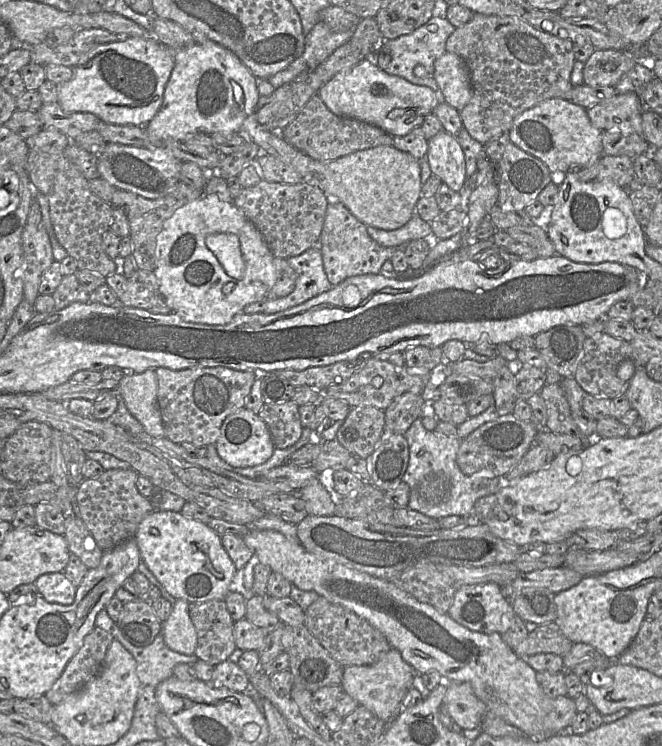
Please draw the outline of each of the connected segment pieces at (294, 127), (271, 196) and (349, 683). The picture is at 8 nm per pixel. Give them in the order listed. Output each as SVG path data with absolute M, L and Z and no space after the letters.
M317 94L307 102L296 118L279 134L292 147L321 162L331 162L361 150L393 145L392 135L374 125L336 116Z
M262 179L250 188L243 188L241 194L234 199L235 205L249 219L263 235L274 257L288 259L298 256L319 244L324 226L326 210L329 202L326 194L316 186L307 183L280 184Z
M391 648L372 665L345 666L340 687L379 719L390 723L402 709L402 700L413 686L415 675L416 672L402 658L401 653L397 649Z

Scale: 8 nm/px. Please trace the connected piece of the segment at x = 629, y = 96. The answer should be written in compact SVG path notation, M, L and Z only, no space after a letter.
M634 92L617 94L586 111L592 125L601 131L644 136L641 118L644 103Z

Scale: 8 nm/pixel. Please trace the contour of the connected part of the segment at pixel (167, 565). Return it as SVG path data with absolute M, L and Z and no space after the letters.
M154 509L139 524L134 540L138 545L142 561L174 598L184 599L189 603L200 603L224 600L229 593L229 586L237 569L223 547L220 535L207 524L185 517L181 512Z

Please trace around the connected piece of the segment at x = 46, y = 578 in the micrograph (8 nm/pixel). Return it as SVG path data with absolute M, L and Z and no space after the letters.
M64 572L43 574L37 578L35 585L37 593L48 602L70 605L75 601L77 587Z

